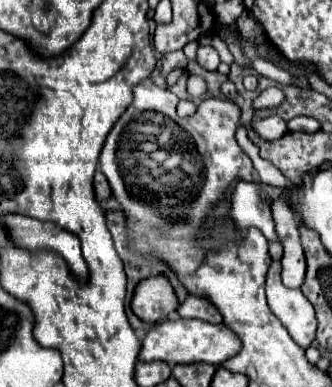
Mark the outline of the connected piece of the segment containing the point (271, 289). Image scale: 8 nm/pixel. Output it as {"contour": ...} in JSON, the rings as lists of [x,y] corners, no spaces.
{"contour":[[[272,261],[266,275],[266,297],[272,313],[276,313],[276,317],[282,321],[290,337],[300,347],[310,347],[316,333],[314,307],[312,303],[308,303],[300,289],[288,289],[282,285],[280,261]]]}

